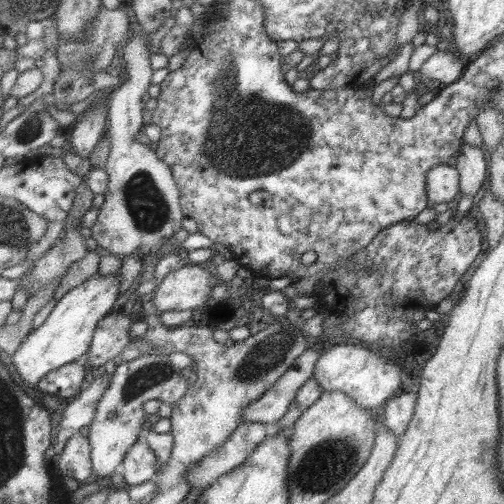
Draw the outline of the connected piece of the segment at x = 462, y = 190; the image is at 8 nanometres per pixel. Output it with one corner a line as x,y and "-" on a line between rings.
462,142
455,161
455,169
458,171
458,197
469,194
473,198
485,180
485,151

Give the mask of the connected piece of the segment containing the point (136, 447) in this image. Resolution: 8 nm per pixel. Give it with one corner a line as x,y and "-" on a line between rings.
135,441
122,460
123,486
131,487
147,480
153,480
158,472
156,454
145,441

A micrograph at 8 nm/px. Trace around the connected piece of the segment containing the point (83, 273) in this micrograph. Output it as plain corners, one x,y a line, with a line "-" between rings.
98,249
90,250
85,253
82,259
71,263
67,272
60,278
52,299
55,301
61,299
63,294
66,294
71,288
82,284
89,276
97,273
97,264
101,253

